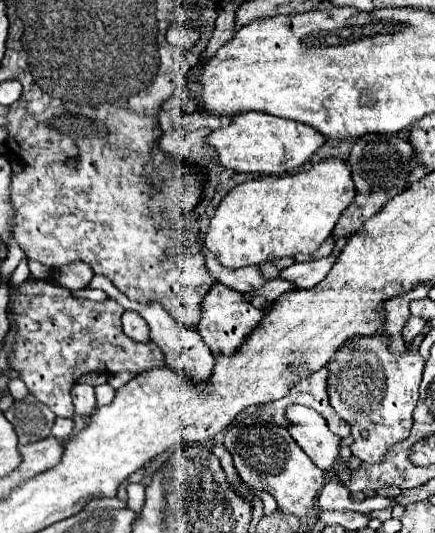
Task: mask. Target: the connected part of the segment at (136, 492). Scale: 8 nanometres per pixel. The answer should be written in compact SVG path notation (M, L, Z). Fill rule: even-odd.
M129 484L127 486L127 494L129 494L129 500L127 500L127 508L133 510L137 516L139 516L139 510L143 508L145 504L145 484Z

